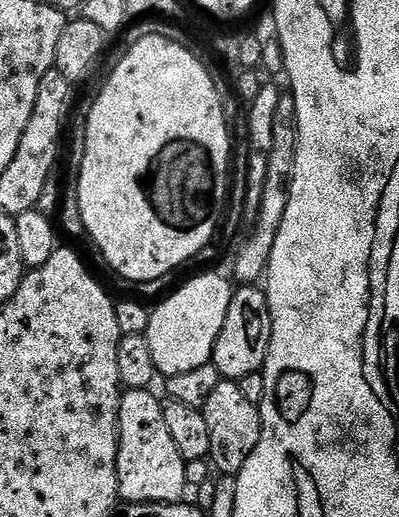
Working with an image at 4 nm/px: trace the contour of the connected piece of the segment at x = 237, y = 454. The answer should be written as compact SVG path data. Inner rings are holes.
M220 381L209 396L209 401L205 401L202 412L209 425L209 462L212 468L220 476L238 475L245 461L249 461L249 453L257 449L257 441L261 441L263 418L259 404L243 396L238 382Z

